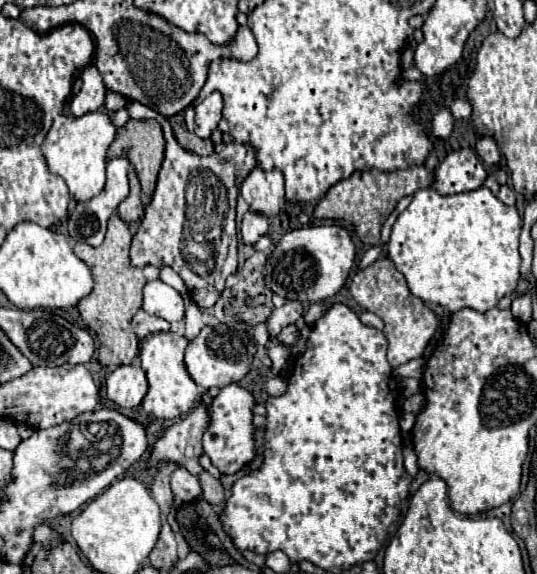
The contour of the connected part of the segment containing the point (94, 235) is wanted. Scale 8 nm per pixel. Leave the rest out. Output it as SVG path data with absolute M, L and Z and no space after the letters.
M125 157L111 159L107 163L107 183L105 189L85 203L77 203L75 211L69 215L69 237L91 247L99 247L105 237L105 227L117 205L129 195L127 181L129 161Z

